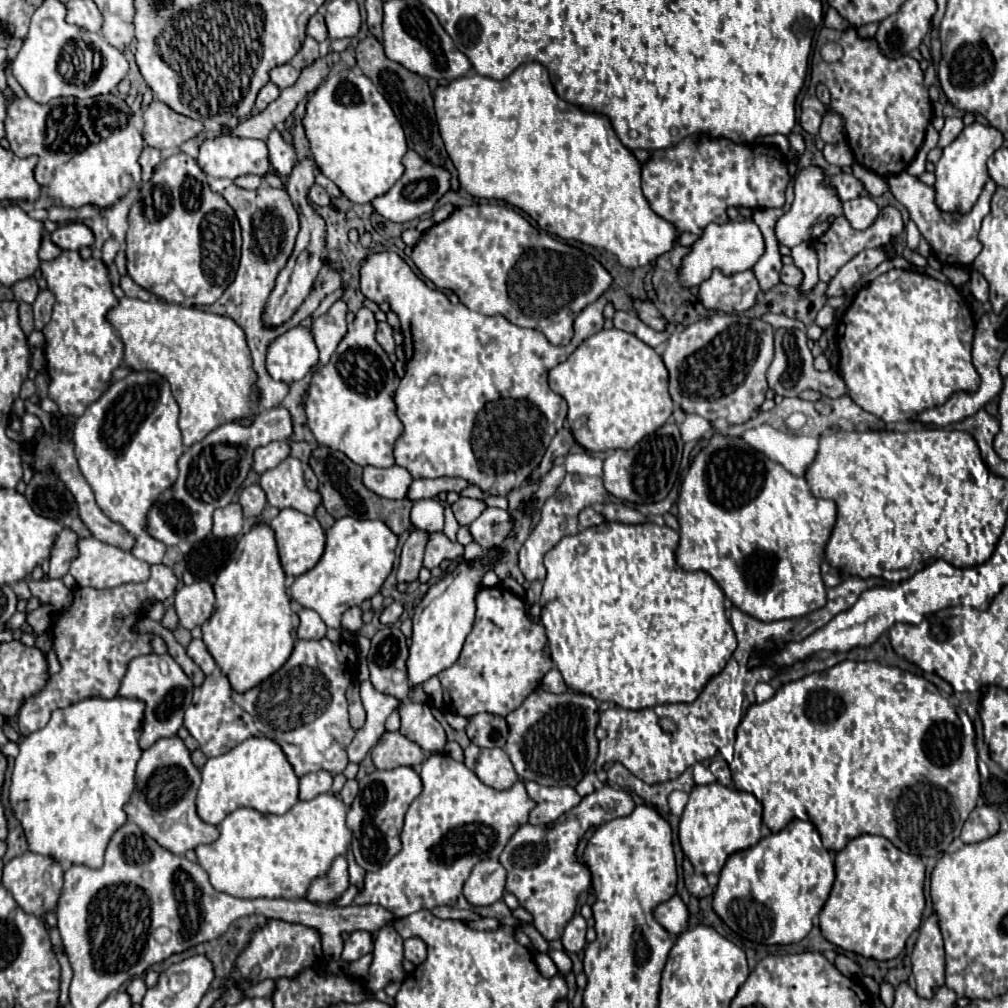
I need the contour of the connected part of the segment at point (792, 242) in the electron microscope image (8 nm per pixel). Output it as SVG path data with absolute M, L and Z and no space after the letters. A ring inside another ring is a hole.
M805 167L805 169L801 169L801 175L795 181L793 205L775 225L775 237L777 237L777 241L781 245L791 249L791 247L799 245L801 241L811 239L811 229L813 229L815 223L821 223L821 221L827 221L829 217L841 215L841 201L839 201L837 193L833 193L833 189L821 185L823 177L825 177L825 171L819 169L819 167Z

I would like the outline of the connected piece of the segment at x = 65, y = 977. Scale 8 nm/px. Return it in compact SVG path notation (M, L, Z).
M53 945L53 953L57 953L57 961L61 965L61 999L59 999L59 1003L61 1003L61 1007L65 1007L69 1003L67 1001L67 991L69 991L69 983L71 983L71 975L73 973L71 973L71 965L69 965L63 949Z

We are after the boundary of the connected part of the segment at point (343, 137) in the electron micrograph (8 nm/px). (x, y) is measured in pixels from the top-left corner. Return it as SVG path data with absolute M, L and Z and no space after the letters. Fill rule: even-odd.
M347 67L347 69L339 69L337 73L329 75L307 101L301 123L303 123L305 137L309 141L309 149L311 149L315 165L353 203L371 203L373 197L387 193L393 187L393 183L403 175L401 159L407 153L405 133L391 105L387 103L387 99L377 91L373 81L369 81L369 77L365 77L363 73Z

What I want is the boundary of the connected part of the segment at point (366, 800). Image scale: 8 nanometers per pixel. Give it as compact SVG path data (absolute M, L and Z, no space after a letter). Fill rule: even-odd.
M397 767L391 771L373 771L359 781L359 793L347 813L347 827L353 833L351 847L355 861L365 871L377 871L389 861L397 849L401 849L399 833L405 817L405 809L421 793L421 777L411 767Z

